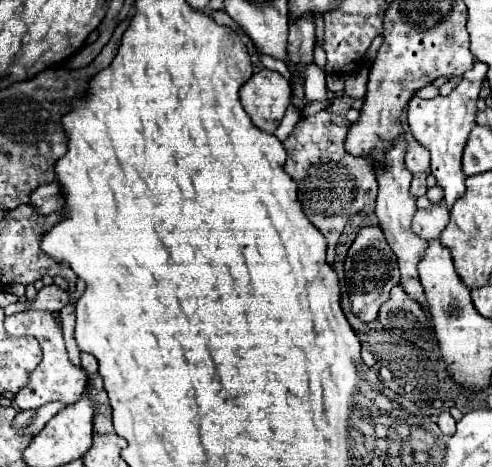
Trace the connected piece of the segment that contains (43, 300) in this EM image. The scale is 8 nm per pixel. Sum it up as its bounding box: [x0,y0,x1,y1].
[28,285,70,309]

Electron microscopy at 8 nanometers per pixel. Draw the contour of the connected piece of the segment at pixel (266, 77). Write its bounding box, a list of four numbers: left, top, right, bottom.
[240,69,292,133]

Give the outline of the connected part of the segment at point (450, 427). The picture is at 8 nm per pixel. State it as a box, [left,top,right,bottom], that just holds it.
[438,411,456,435]

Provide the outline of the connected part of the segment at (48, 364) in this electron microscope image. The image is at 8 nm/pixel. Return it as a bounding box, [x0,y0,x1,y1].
[6,311,88,409]

